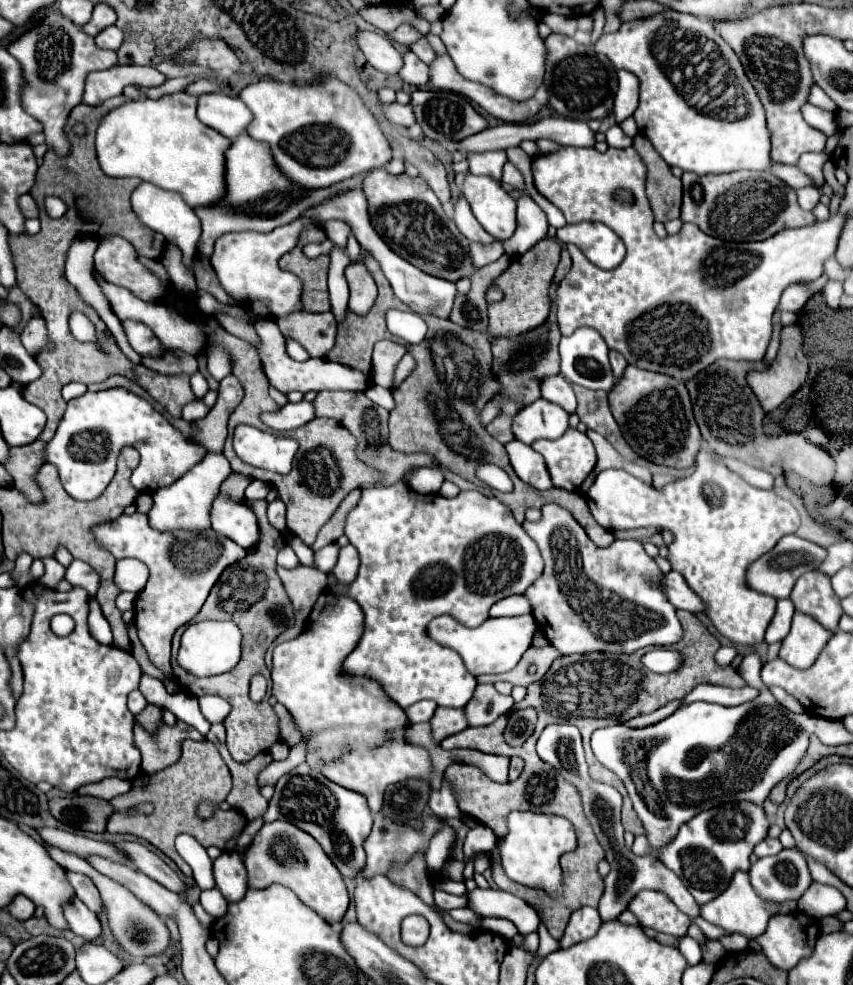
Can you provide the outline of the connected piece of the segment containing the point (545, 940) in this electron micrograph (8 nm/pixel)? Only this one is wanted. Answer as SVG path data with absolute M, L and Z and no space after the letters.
M541 921L537 931L539 931L539 937L541 937L541 945L539 945L537 955L545 957L545 955L549 955L549 953L553 953L553 951L557 951L557 949L559 949L559 941L557 941L557 939L553 939L553 937L547 933L547 928L543 921Z

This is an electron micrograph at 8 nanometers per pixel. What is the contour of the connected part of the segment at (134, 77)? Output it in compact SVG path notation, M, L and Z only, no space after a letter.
M115 65L107 71L91 71L85 79L85 95L83 103L99 105L105 99L117 97L123 93L123 87L135 83L143 87L157 87L165 81L165 77L153 67L139 65Z

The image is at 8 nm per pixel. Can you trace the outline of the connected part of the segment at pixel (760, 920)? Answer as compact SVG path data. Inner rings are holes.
M739 871L733 875L729 889L725 893L721 893L717 899L705 903L701 907L701 917L721 929L725 929L727 933L739 933L747 939L759 937L763 933L763 929L767 927L767 921L771 919L771 915L775 913L795 913L797 911L797 903L789 901L787 905L767 905L767 901L759 901L759 897L755 895L755 891L749 885L749 877L747 873Z

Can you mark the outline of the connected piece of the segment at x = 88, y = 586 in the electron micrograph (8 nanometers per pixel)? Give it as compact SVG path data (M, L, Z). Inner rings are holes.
M71 561L71 565L65 569L65 579L71 585L83 587L91 597L99 589L99 575L87 563L83 563L83 561Z

